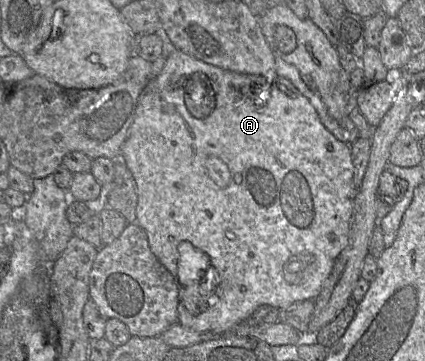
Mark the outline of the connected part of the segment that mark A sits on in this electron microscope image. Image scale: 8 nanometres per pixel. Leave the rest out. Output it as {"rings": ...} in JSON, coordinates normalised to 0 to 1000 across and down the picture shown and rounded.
{"rings":[[[409,139],[402,144],[388,172],[388,180],[376,199],[376,205],[351,224],[341,247],[334,252],[325,291],[320,299],[318,327],[306,349],[296,388],[285,413],[285,432],[294,446],[301,468],[313,485],[313,493],[320,507],[320,535],[322,535],[322,571],[320,571],[320,615],[346,648],[351,684],[358,701],[367,709],[367,715],[376,723],[376,729],[407,762],[407,767],[416,778],[416,737],[419,737],[419,676],[428,668],[442,668],[461,687],[478,695],[492,712],[492,742],[485,753],[485,767],[504,765],[504,773],[515,778],[515,789],[506,798],[506,814],[499,825],[487,828],[489,839],[485,839],[482,812],[478,798],[485,792],[478,787],[478,773],[471,778],[468,795],[468,831],[466,831],[466,850],[471,850],[471,864],[464,870],[454,870],[447,864],[431,839],[433,831],[433,809],[438,801],[421,789],[421,842],[416,853],[419,864],[419,895],[428,903],[440,906],[461,920],[496,920],[506,925],[525,925],[527,920],[541,914],[544,909],[572,895],[584,892],[581,884],[591,875],[591,870],[600,861],[600,856],[614,845],[633,845],[640,850],[649,850],[654,856],[671,853],[685,845],[692,837],[713,834],[713,831],[741,831],[741,825],[755,809],[755,801],[774,767],[788,720],[800,704],[800,698],[814,684],[819,676],[824,626],[828,615],[828,598],[833,584],[833,554],[842,529],[842,521],[833,510],[831,501],[831,482],[833,482],[833,460],[828,452],[828,432],[826,432],[826,413],[819,396],[800,393],[793,388],[786,374],[774,366],[765,349],[755,341],[748,313],[732,291],[727,277],[718,271],[699,244],[673,216],[668,213],[649,213],[642,227],[633,227],[621,211],[616,208],[591,208],[591,205],[569,205],[558,202],[539,194],[529,194],[504,180],[487,177],[478,169],[464,166],[435,147],[428,147],[419,139]]]}

